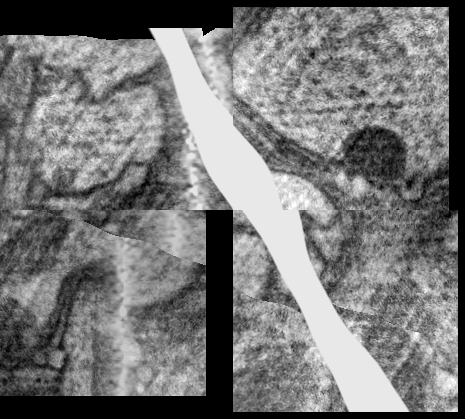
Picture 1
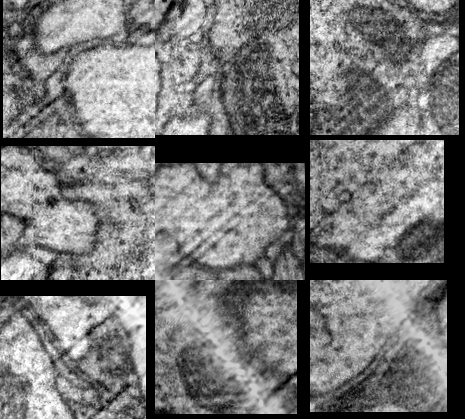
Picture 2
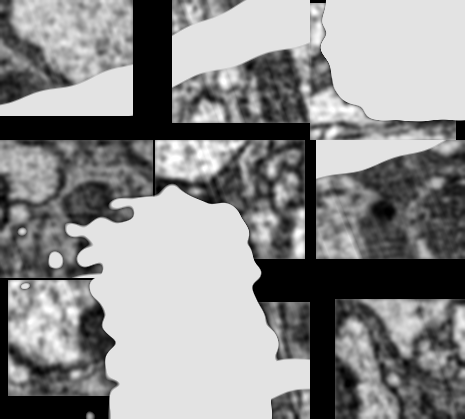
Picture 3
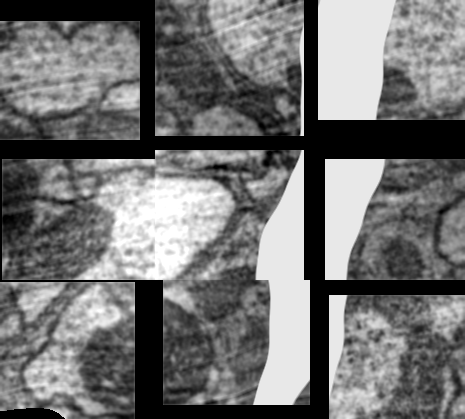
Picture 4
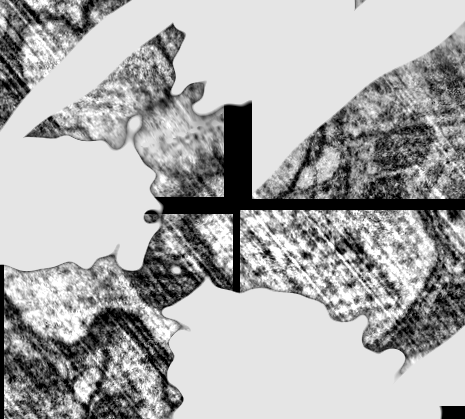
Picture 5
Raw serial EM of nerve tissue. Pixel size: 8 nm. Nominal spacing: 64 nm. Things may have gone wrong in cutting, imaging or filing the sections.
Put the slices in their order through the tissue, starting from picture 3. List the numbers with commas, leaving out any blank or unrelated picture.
3, 4, 2, 5, 1

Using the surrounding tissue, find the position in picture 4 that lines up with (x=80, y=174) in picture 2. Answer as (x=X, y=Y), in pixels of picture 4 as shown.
(x=462, y=183)

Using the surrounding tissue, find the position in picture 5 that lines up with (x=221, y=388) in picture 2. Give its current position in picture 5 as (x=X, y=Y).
(x=176, y=294)

